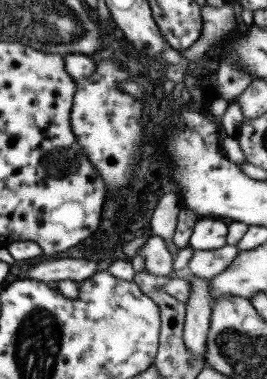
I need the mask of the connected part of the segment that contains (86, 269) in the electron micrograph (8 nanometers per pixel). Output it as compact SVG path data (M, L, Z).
M59 258L49 262L39 262L25 272L24 279L56 284L58 281L70 280L76 283L90 278L98 268L97 263L81 258Z

